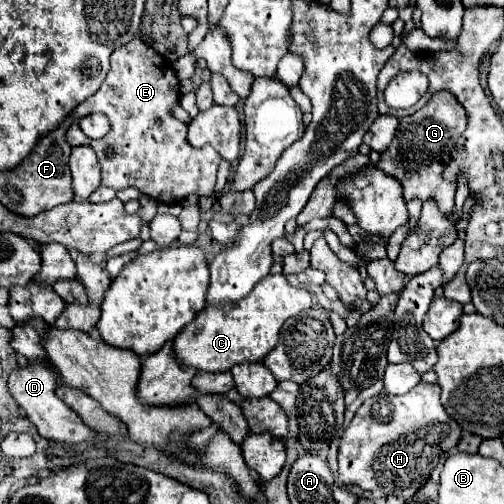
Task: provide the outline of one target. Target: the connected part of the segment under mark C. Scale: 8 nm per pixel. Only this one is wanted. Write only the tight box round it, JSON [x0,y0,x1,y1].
[173,274,311,372]

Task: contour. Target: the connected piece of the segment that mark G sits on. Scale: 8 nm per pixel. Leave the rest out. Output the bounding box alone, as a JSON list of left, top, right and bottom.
[377,92,467,212]

